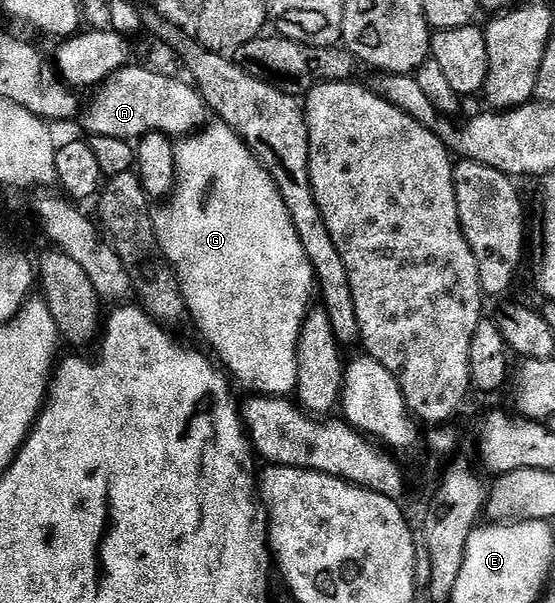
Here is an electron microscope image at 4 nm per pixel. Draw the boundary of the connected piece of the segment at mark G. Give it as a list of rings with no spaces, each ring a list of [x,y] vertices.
[[[222,122],[214,123],[208,123],[202,130],[180,139],[174,145],[176,185],[169,200],[171,205],[163,213],[155,216],[155,236],[159,240],[159,248],[163,251],[163,255],[175,269],[175,275],[179,277],[179,285],[183,291],[183,300],[187,304],[190,319],[192,321],[195,319],[199,323],[199,332],[207,339],[206,347],[214,353],[218,363],[230,373],[234,383],[244,384],[249,390],[248,393],[251,394],[287,398],[294,393],[297,386],[297,342],[301,334],[301,326],[313,304],[311,292],[313,296],[313,289],[316,287],[315,271],[309,258],[305,258],[305,248],[301,246],[301,240],[297,238],[297,232],[285,210],[285,204],[281,202],[279,191],[276,190],[269,174],[263,169],[263,165],[255,159],[255,155],[249,151],[234,130]]]

